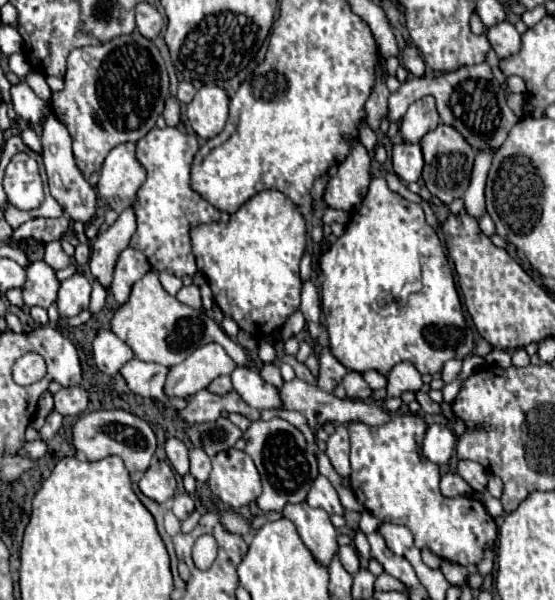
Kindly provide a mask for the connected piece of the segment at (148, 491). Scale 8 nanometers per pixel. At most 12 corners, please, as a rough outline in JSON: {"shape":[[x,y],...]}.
{"shape":[[153,462],[139,480],[147,498],[167,502],[177,488],[173,468]]}

